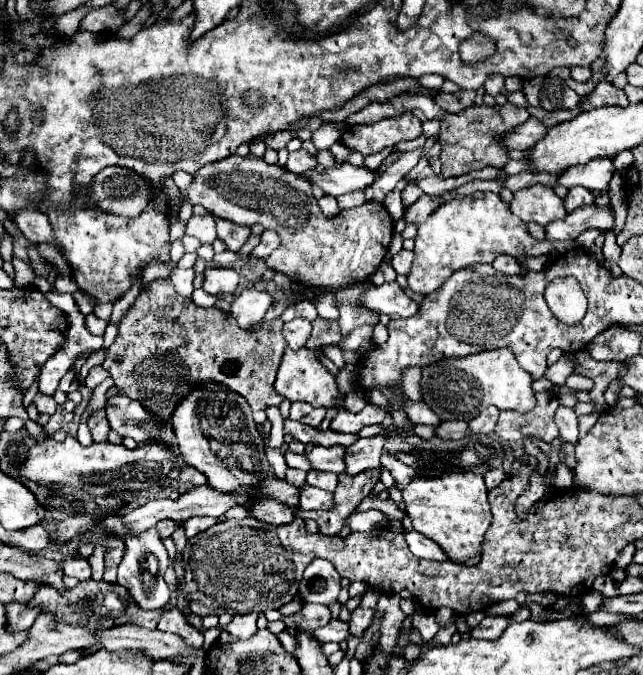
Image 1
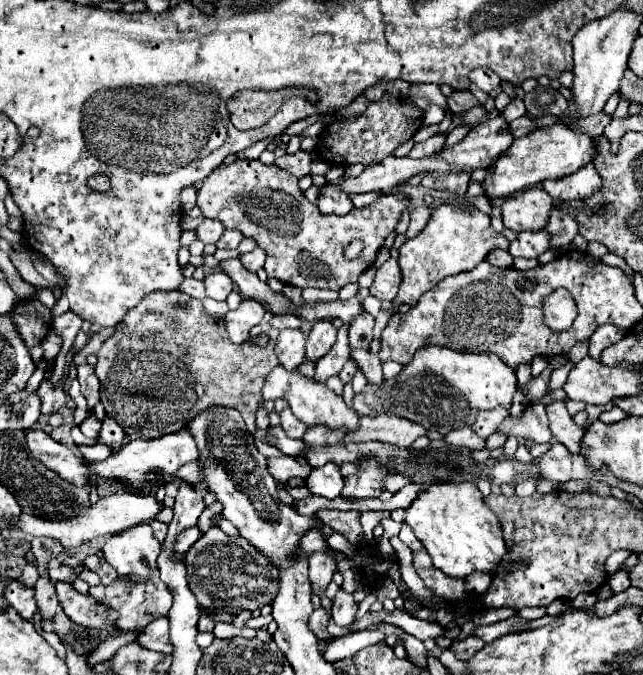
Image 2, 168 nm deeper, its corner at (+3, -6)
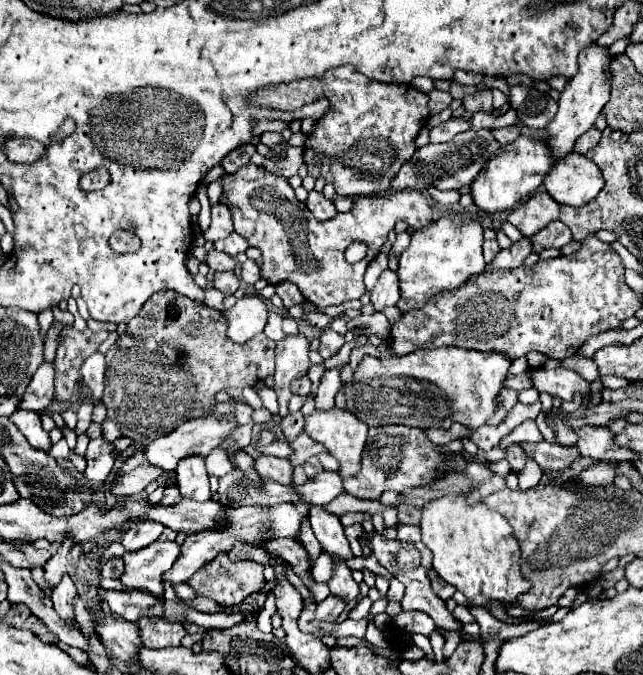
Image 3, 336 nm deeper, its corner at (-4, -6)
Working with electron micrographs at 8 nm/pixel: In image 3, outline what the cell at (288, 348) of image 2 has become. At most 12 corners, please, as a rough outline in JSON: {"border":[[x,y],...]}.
{"border":[[286,336],[276,346],[276,394],[288,414],[290,382],[310,368],[308,338]]}

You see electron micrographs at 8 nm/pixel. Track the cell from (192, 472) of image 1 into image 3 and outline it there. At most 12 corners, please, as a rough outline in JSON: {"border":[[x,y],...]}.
{"border":[[176,485],[165,488],[160,504],[170,506],[182,499]]}

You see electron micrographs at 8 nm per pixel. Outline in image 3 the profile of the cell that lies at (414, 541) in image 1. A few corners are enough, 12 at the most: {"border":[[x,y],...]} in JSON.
{"border":[[398,524],[400,542],[420,542],[420,528]]}

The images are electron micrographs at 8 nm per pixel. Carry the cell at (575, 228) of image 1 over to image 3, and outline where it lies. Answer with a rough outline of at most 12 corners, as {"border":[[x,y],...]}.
{"border":[[522,238],[502,250],[492,270],[518,268],[532,254],[532,240]]}

